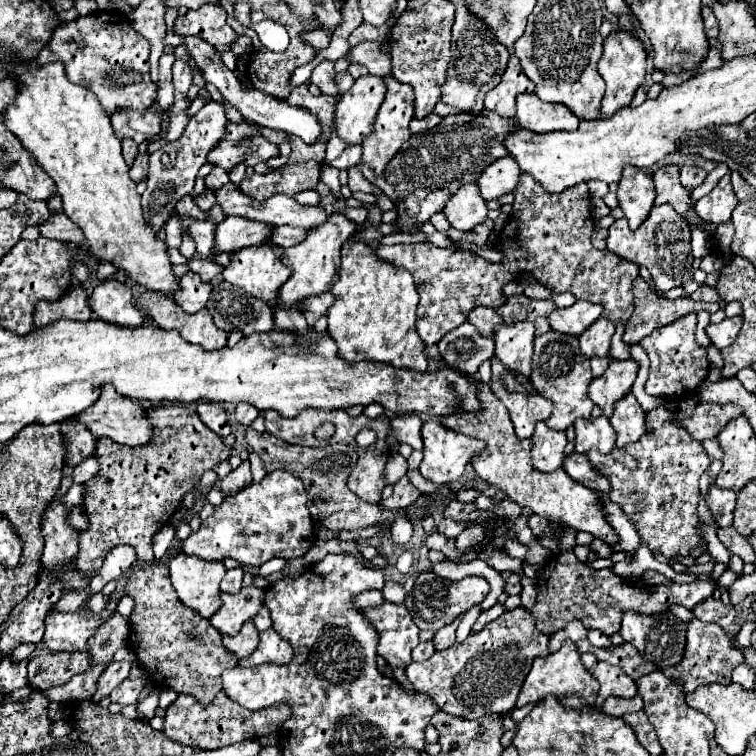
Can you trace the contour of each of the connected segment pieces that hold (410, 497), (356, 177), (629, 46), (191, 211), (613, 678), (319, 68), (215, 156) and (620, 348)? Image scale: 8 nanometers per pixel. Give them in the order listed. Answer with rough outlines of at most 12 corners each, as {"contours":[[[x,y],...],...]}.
{"contours":[[[406,477],[380,501],[386,509],[408,507],[420,493]],[[356,165],[348,169],[352,193],[380,193]],[[614,31],[598,73],[606,81],[600,119],[630,105],[644,83],[640,39]],[[190,195],[176,203],[178,215],[206,219]],[[592,653],[582,665],[598,679],[596,709],[610,697],[634,697],[636,683]],[[324,59],[314,67],[310,83],[324,95],[338,91],[334,85],[334,63]],[[250,123],[228,125],[208,161],[230,171],[278,155]],[[625,324],[616,325],[609,354],[615,359],[632,358],[622,340]]]}

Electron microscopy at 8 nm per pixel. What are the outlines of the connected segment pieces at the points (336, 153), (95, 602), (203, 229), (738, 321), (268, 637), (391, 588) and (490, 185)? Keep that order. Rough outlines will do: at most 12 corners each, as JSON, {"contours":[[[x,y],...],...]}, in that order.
{"contours":[[[330,137],[324,163],[332,163],[344,151],[338,137]],[[96,593],[89,599],[87,609],[101,614],[109,600],[109,595]],[[196,221],[190,235],[200,257],[214,255],[216,223]],[[726,317],[708,325],[710,341],[724,349],[738,337],[742,317]],[[274,629],[260,633],[258,649],[240,667],[292,661],[292,645]],[[386,583],[382,595],[390,603],[404,603],[402,585]],[[512,157],[494,161],[478,179],[482,197],[512,193],[522,171]]]}

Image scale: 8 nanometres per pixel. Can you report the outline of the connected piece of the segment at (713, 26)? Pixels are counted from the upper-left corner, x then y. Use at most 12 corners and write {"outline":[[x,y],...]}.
{"outline":[[702,7],[708,39],[718,35],[718,21],[712,9]]}

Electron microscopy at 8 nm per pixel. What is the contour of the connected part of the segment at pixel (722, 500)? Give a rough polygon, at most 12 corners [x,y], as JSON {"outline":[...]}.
{"outline":[[708,487],[706,507],[720,527],[732,525],[736,493]]}

